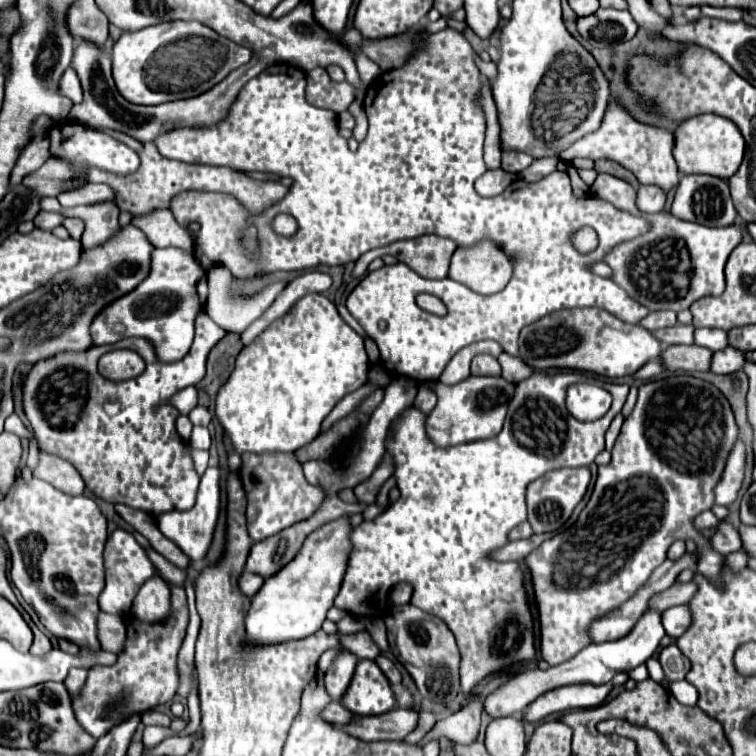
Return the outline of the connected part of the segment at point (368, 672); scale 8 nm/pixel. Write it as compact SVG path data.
M359 660L351 686L347 686L347 694L343 694L341 702L347 706L347 710L359 716L383 714L395 708L389 680L373 660Z

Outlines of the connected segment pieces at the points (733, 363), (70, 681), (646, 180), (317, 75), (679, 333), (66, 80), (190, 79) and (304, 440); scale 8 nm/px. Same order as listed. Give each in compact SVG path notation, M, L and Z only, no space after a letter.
M727 348L727 350L713 352L711 372L715 372L715 374L733 374L733 372L741 370L743 364L745 364L745 354L741 350Z
M85 668L69 670L69 674L65 678L65 686L67 686L67 692L69 692L71 698L81 692L81 688L85 686L85 680L87 680L87 670Z
M611 100L603 126L597 132L581 138L579 142L575 142L567 150L563 150L561 158L565 162L571 162L573 158L591 158L591 160L611 158L611 160L619 162L621 166L629 168L635 174L635 178L639 180L639 184L655 184L657 188L661 188L667 194L673 186L679 184L679 178L681 178L675 158L671 154L673 142L675 140L673 140L671 130L639 124L617 102Z
M325 68L307 72L307 102L341 114L355 100L355 88L347 82L333 82Z
M671 326L671 328L661 328L655 332L655 338L659 338L659 342L663 342L663 346L671 346L671 344L693 344L693 326Z
M67 68L63 78L61 78L61 84L59 84L59 92L67 98L71 98L75 104L83 102L83 90L81 90L81 82L75 74L73 68Z
M171 20L137 32L123 32L113 46L111 58L113 80L123 98L127 98L127 102L153 106L195 98L211 90L229 72L247 64L251 60L251 52L199 22Z
M313 300L313 304L293 304L287 314L283 314L283 316L277 318L275 322L271 322L271 326L267 326L261 334L265 334L265 332L269 334L273 328L275 328L275 334L279 334L279 352L281 352L281 362L283 362L283 364L287 362L285 368L275 368L275 336L259 336L253 344L245 346L245 348L239 352L237 364L235 364L235 370L233 370L231 378L227 380L225 386L221 386L221 390L219 390L219 394L217 394L217 410L215 410L215 414L217 414L221 426L223 426L225 432L229 434L229 438L231 438L231 442L233 442L233 446L235 446L235 450L237 450L239 454L243 454L243 452L261 454L261 452L273 452L273 450L277 450L277 452L295 452L297 448L307 446L307 444L319 434L321 422L323 422L325 416L335 408L335 404L337 404L343 396L347 396L351 388L353 388L353 392L355 392L357 388L361 388L361 386L367 382L369 360L367 360L367 354L365 354L365 348L363 348L363 338L361 338L355 330L351 330L351 326L347 326L347 324L339 318L339 312L337 312L337 308L335 308L335 304L333 304L331 300Z

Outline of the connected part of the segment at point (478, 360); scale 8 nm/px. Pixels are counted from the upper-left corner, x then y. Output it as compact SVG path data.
M477 354L470 366L471 376L501 376L501 366L497 358L489 354Z

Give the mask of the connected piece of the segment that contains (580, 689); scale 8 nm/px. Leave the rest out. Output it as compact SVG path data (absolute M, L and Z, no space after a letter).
M625 672L615 674L615 678L611 682L605 684L591 684L591 682L583 682L583 684L571 684L565 688L555 688L545 692L543 696L539 696L533 704L527 706L525 710L525 718L529 722L539 722L549 714L555 712L567 712L567 710L575 710L575 708L593 708L593 706L601 706L607 698L607 694L613 690L615 684L625 684L629 676Z

